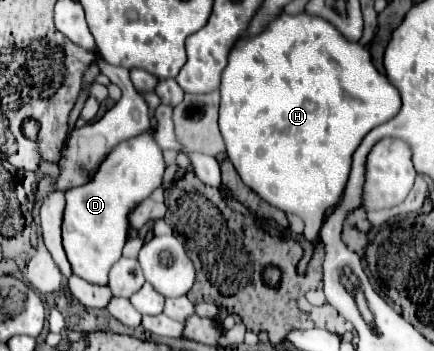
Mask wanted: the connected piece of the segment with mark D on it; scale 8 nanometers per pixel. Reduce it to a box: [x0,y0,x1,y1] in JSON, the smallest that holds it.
[63,128,163,284]

